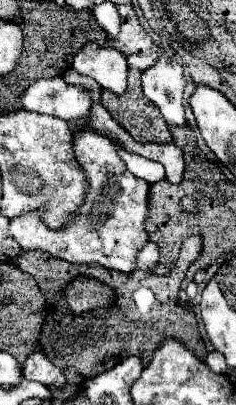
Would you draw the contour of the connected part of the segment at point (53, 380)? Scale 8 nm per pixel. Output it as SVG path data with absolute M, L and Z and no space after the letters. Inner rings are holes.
M42 352L30 354L22 368L24 368L26 380L34 380L34 382L40 382L44 386L58 386L58 388L64 388L68 384L62 370L56 368Z

